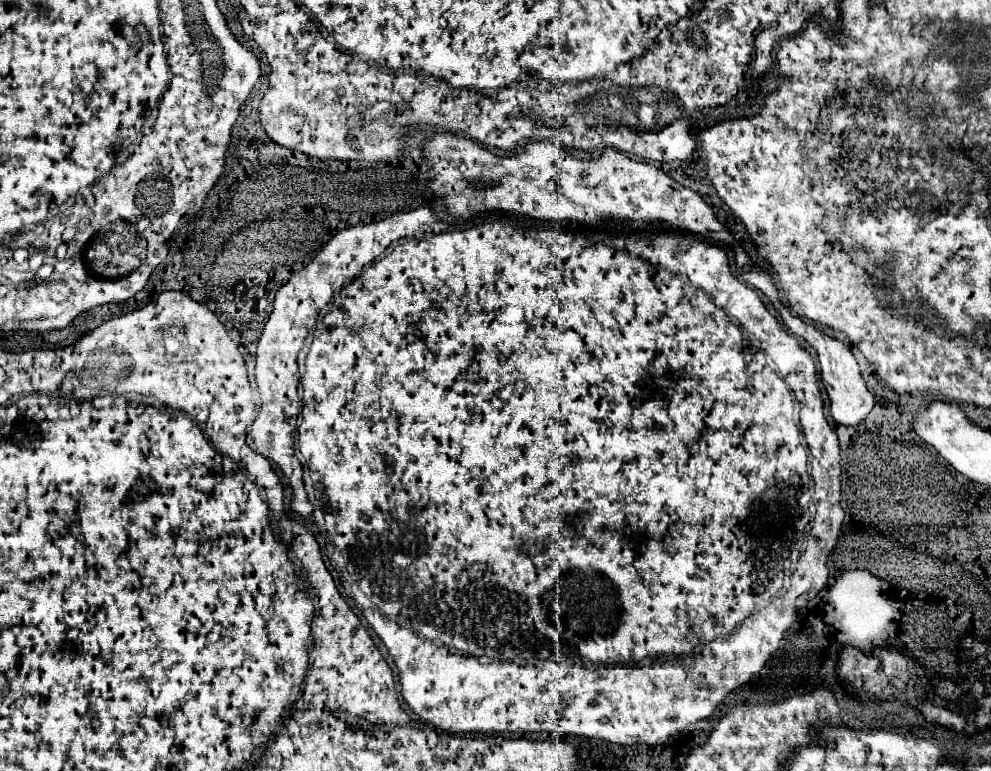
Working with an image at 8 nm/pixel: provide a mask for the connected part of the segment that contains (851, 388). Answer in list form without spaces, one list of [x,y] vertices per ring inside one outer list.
[[[763,269],[759,273],[755,273],[755,275],[759,275],[759,281],[761,281],[757,285],[757,289],[761,289],[769,297],[769,301],[775,305],[775,309],[779,311],[779,315],[783,317],[783,321],[791,329],[791,333],[803,337],[817,351],[819,367],[821,367],[821,381],[823,381],[823,387],[825,387],[827,395],[829,395],[829,401],[831,401],[831,417],[839,425],[853,425],[855,427],[859,421],[863,421],[869,415],[869,411],[875,405],[875,399],[873,399],[873,395],[865,387],[865,381],[863,381],[863,377],[859,373],[859,365],[857,365],[857,361],[855,361],[849,345],[845,345],[843,341],[837,341],[837,339],[829,337],[823,331],[817,331],[813,325],[805,323],[801,317],[791,315],[789,309],[779,301],[779,293],[777,293],[775,283],[771,283],[771,275],[767,271],[763,271]]]

